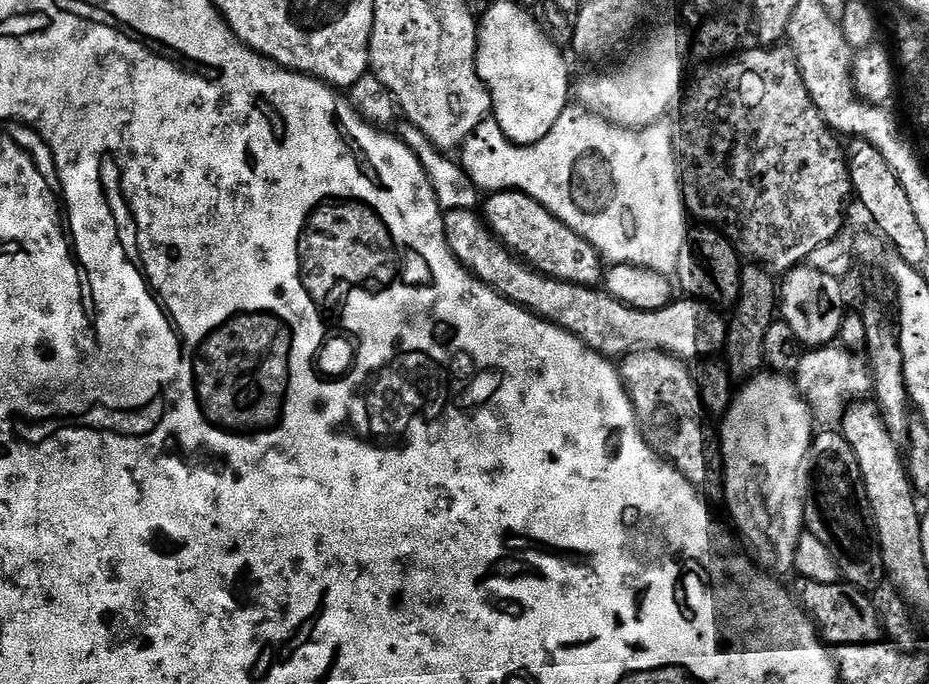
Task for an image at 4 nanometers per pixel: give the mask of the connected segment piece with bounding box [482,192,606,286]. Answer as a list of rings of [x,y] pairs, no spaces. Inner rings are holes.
[[[494,192],[487,197],[482,215],[496,238],[528,261],[536,271],[562,282],[596,286],[605,279],[606,264],[596,247],[562,223],[546,206],[521,192]]]

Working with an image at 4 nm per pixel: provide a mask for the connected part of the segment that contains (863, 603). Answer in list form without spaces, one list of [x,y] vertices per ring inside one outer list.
[[[804,580],[798,591],[798,604],[816,625],[821,637],[829,645],[837,644],[879,644],[882,640],[882,617],[876,611],[871,595],[847,582],[827,584]]]

